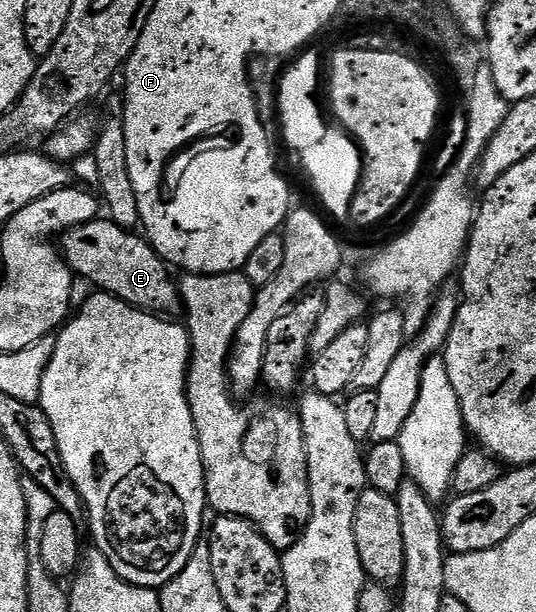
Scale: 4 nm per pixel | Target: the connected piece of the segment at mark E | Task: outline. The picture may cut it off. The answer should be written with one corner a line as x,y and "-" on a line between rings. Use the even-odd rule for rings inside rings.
109,220
86,222
83,226
75,226
61,239
60,253
65,258
66,265
77,277
88,279
91,287
113,294
120,301
127,302
129,306
149,310
159,316
174,316
177,315
174,314
177,310
183,309
184,299
180,293
179,283
170,279
171,267
154,251
153,245
141,233
126,230

